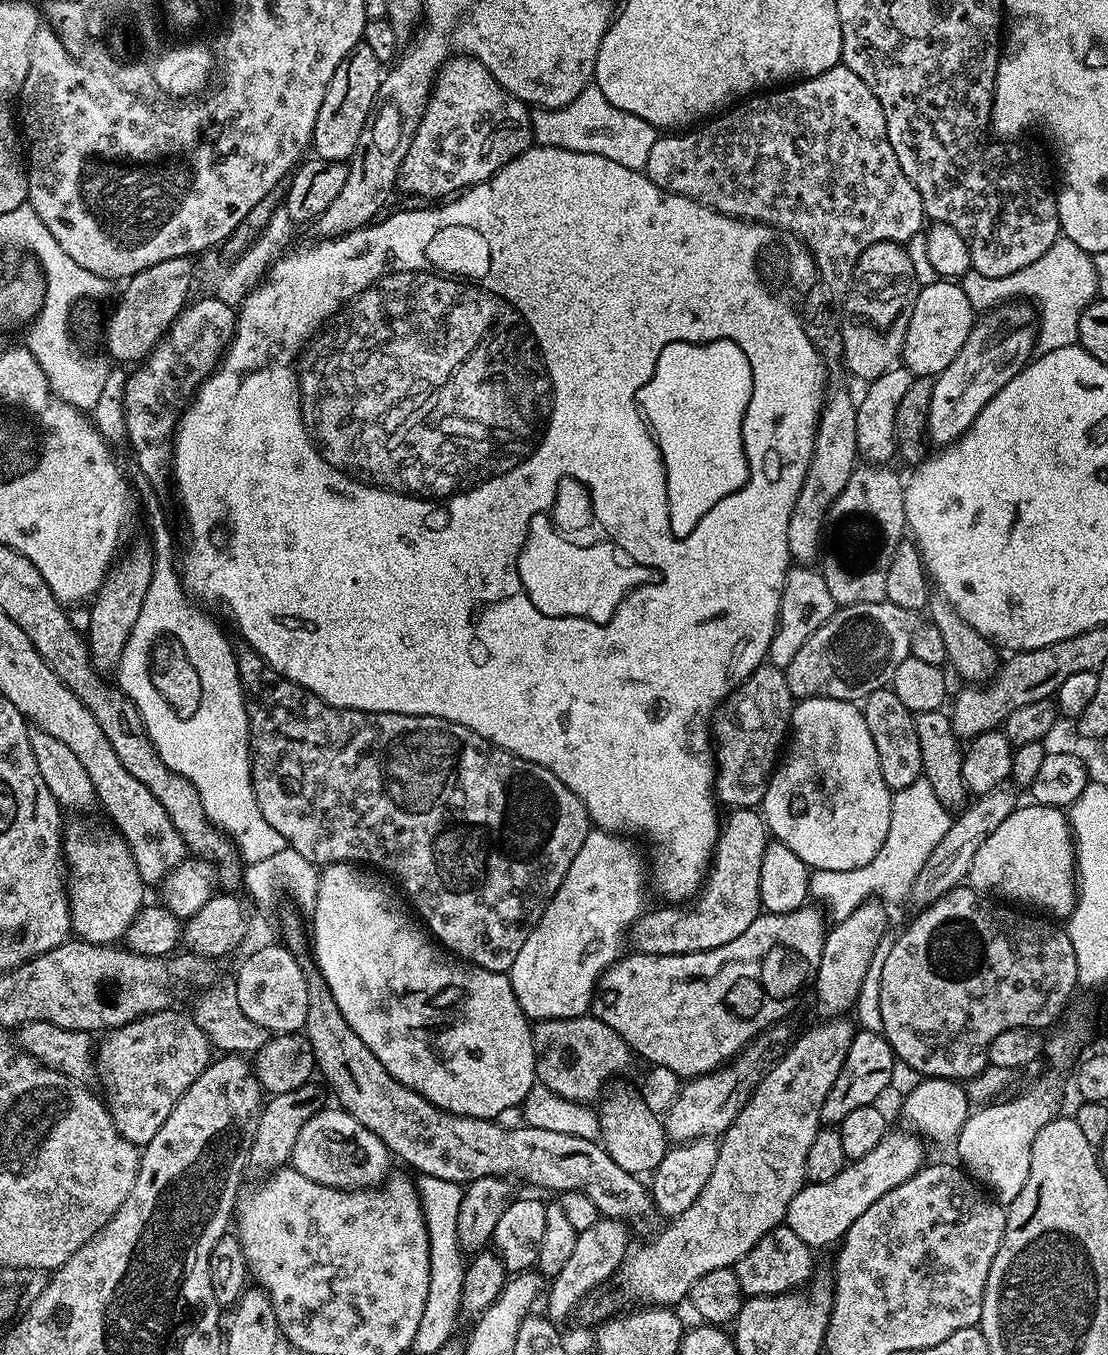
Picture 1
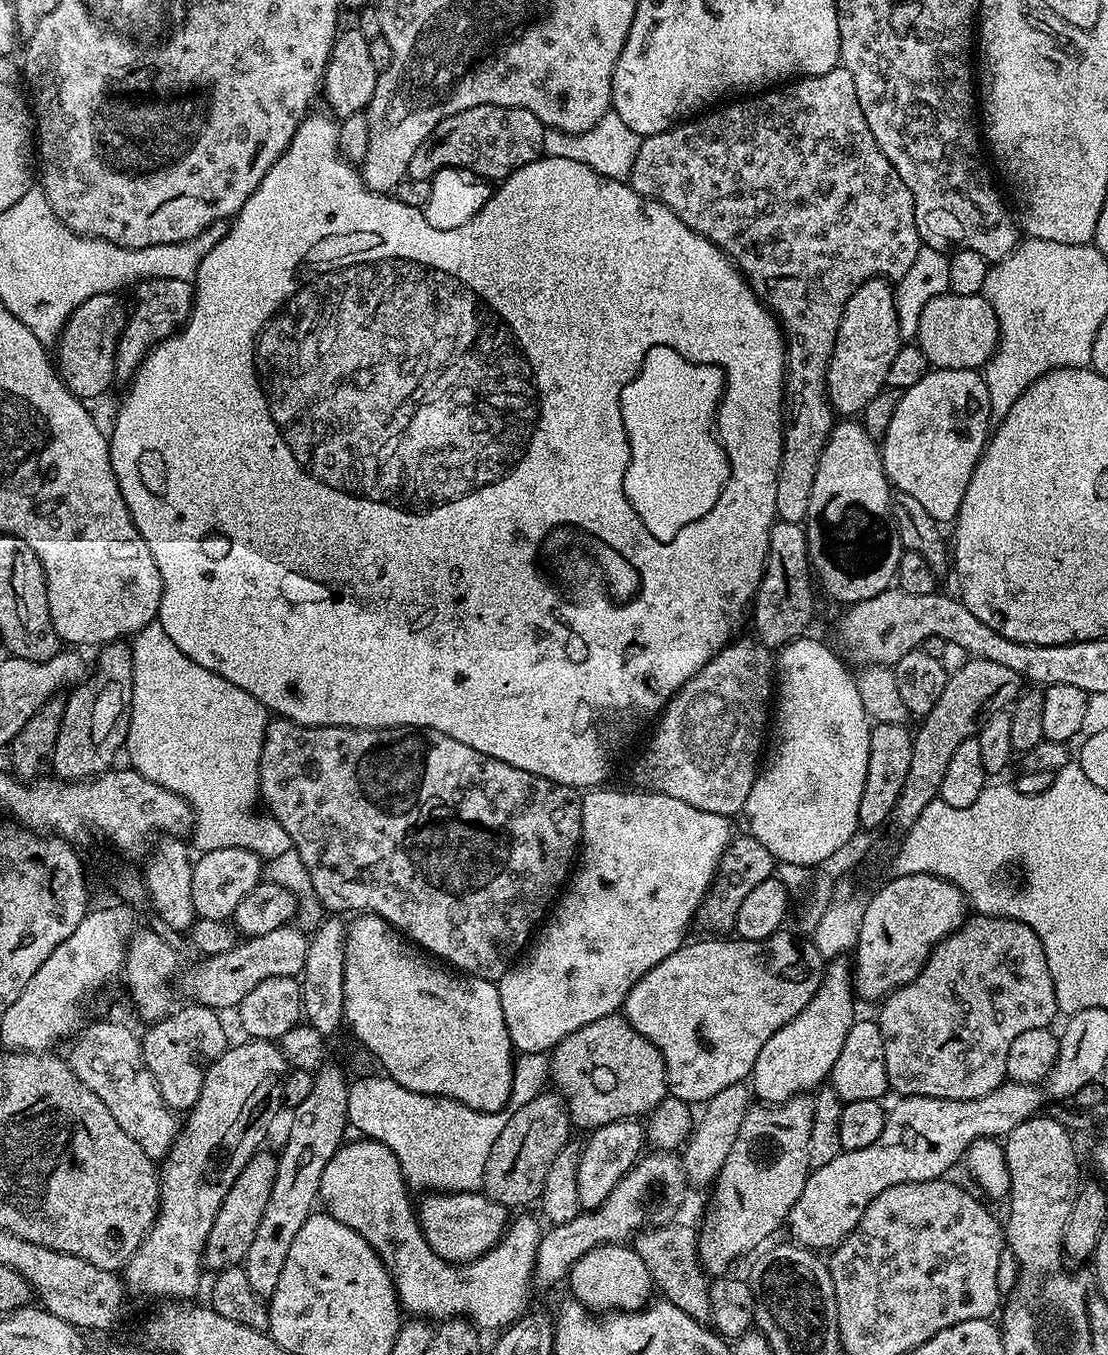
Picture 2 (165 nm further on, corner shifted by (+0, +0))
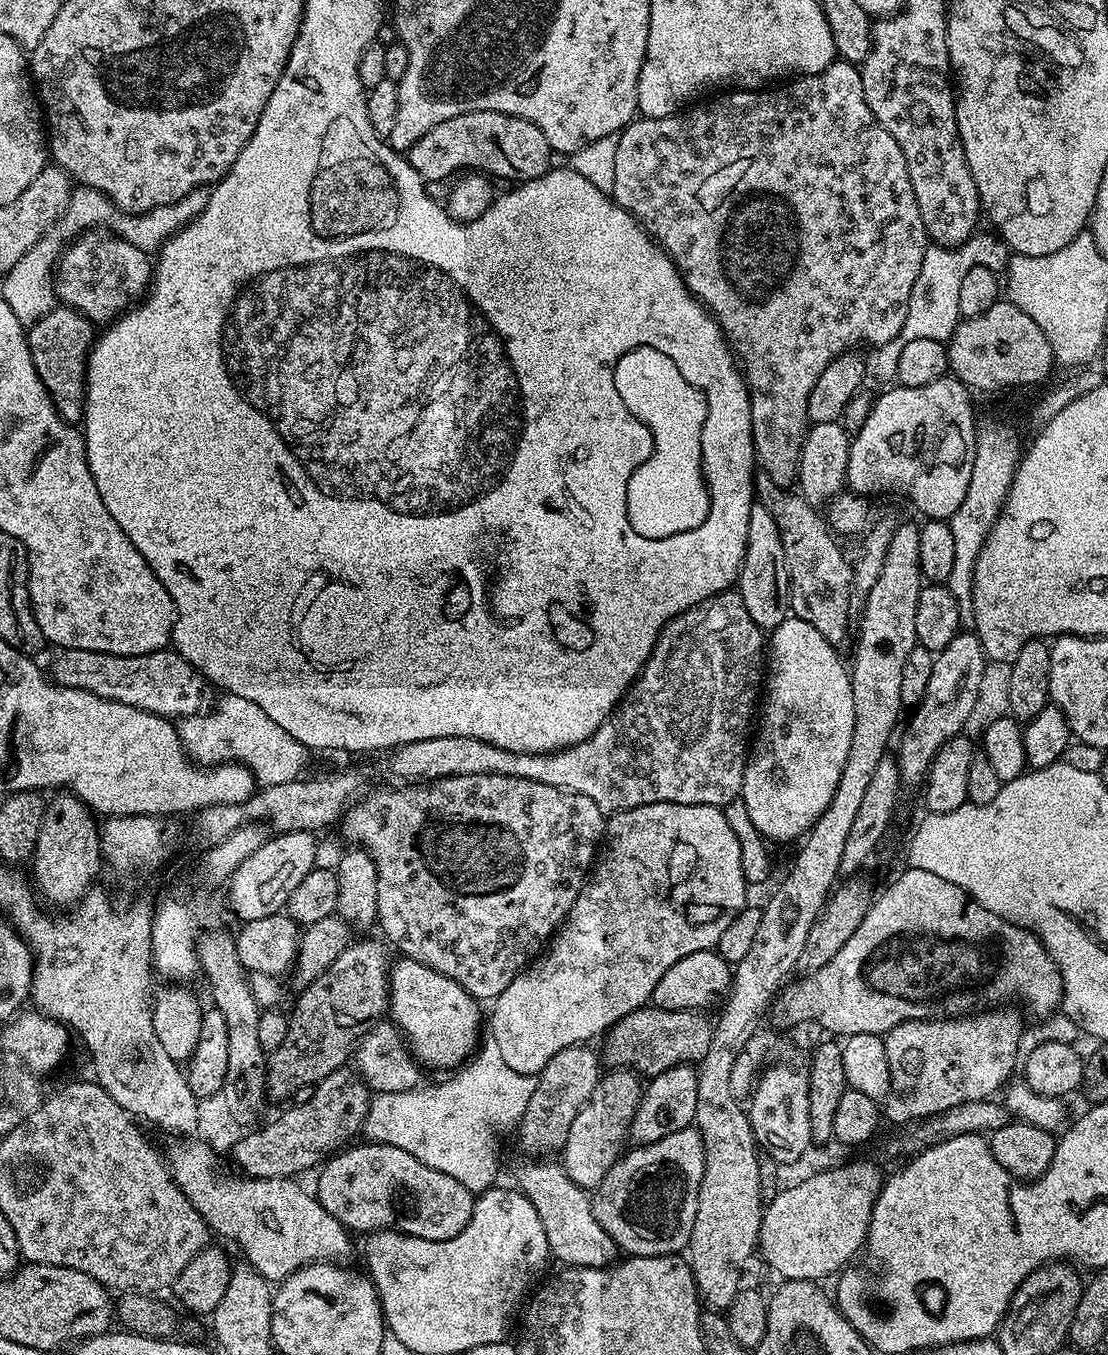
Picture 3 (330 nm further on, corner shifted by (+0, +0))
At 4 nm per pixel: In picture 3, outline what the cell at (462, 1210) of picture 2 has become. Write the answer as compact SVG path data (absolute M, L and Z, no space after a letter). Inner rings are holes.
M375 1142L363 1143L345 1147L331 1158L325 1159L319 1169L321 1172L316 1180L314 1195L327 1212L334 1214L334 1218L338 1218L352 1234L395 1230L405 1232L407 1236L417 1236L427 1240L459 1238L472 1217L473 1189L462 1186L462 1182L458 1182L458 1178L450 1178L450 1174L442 1174L418 1162L414 1154L406 1154L406 1150L398 1150L398 1146Z

